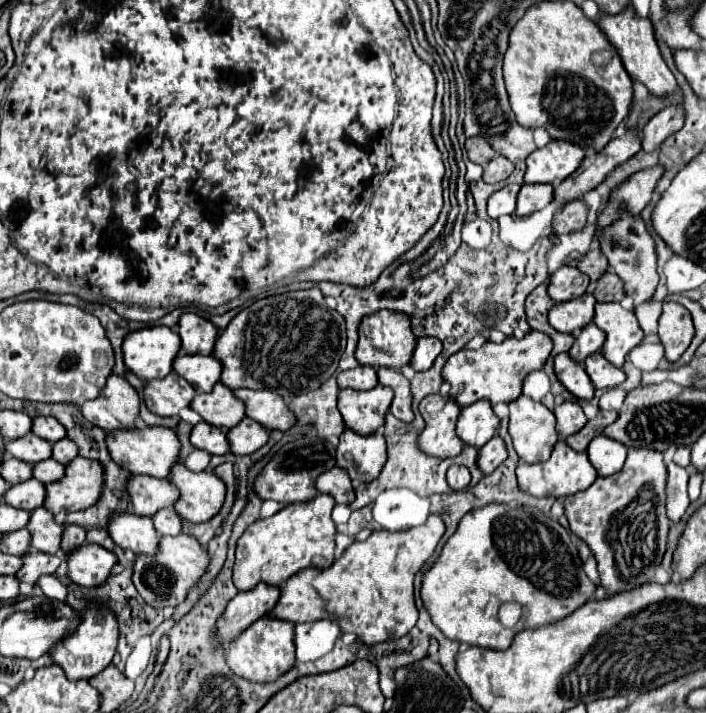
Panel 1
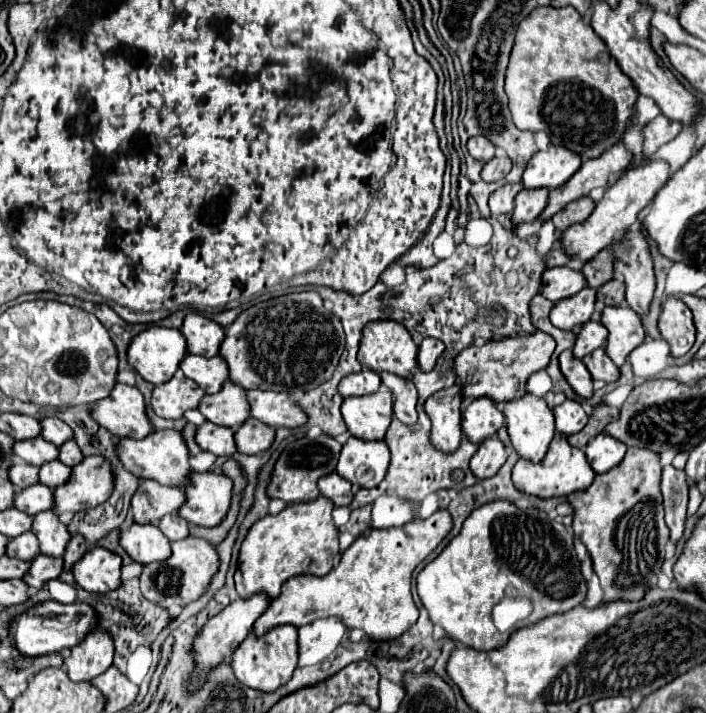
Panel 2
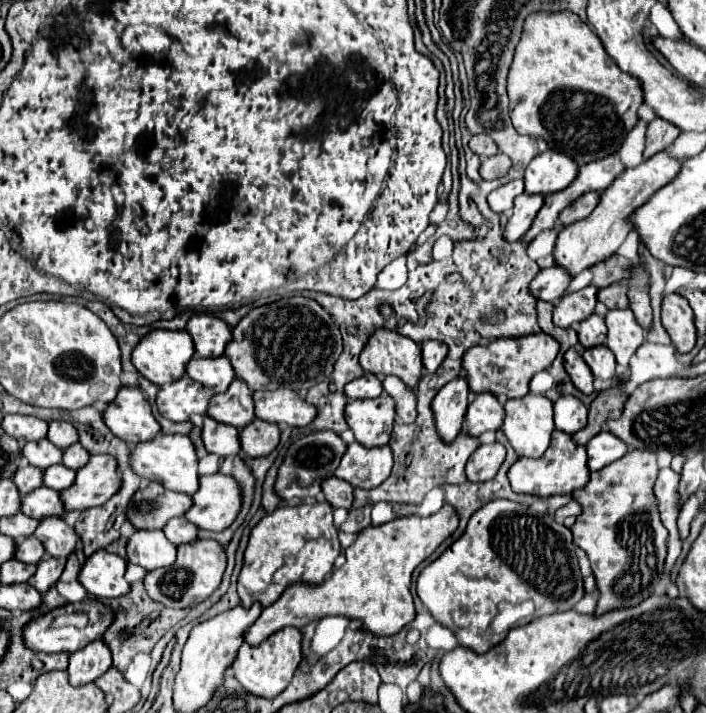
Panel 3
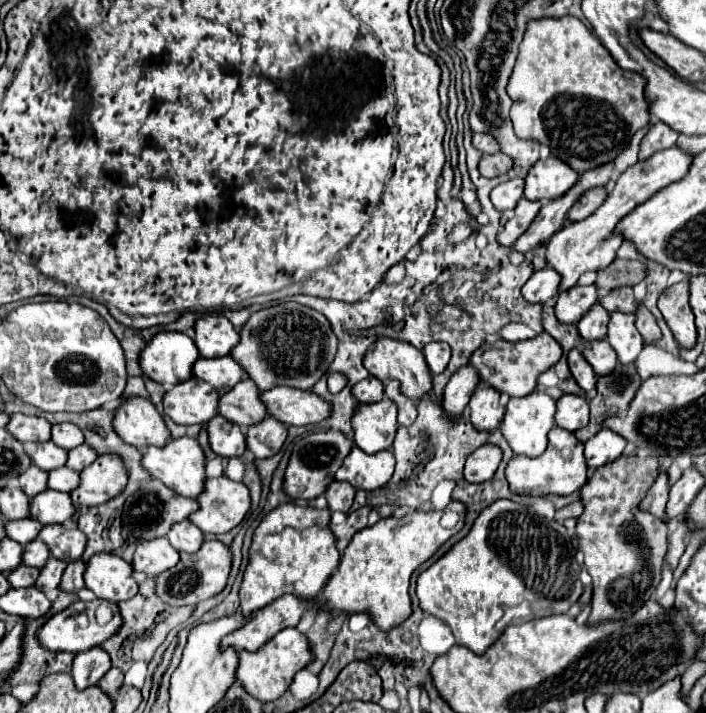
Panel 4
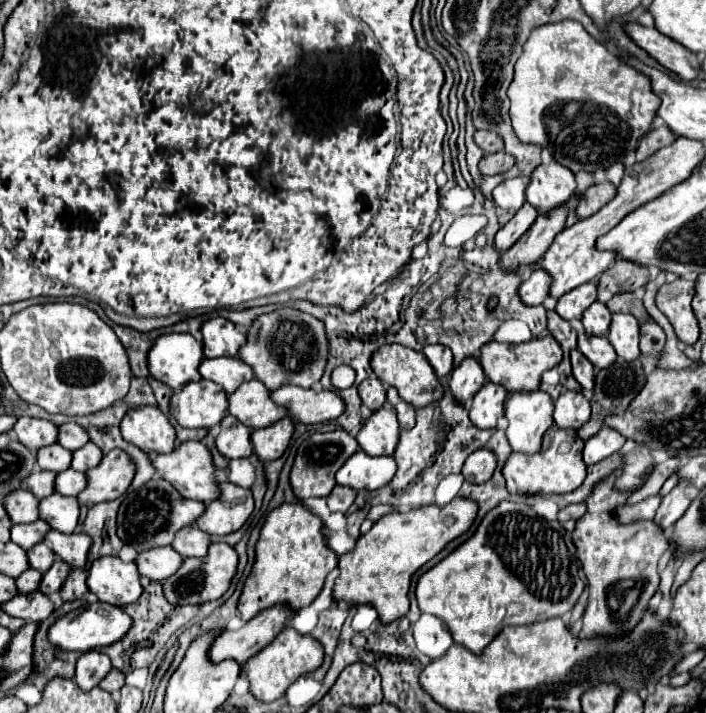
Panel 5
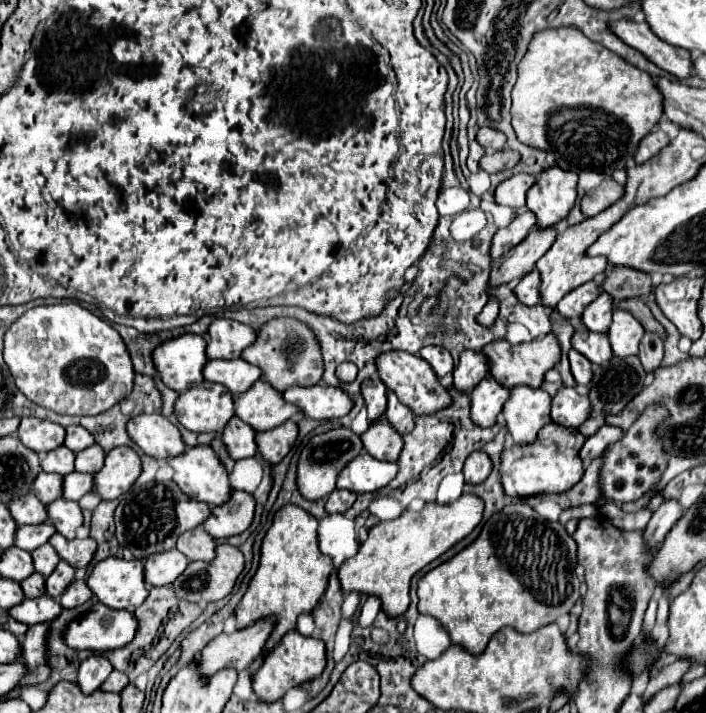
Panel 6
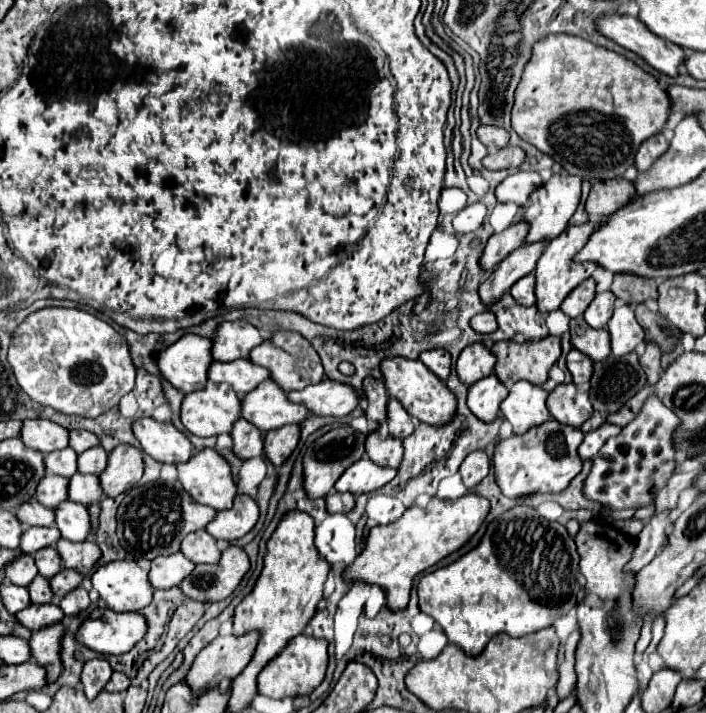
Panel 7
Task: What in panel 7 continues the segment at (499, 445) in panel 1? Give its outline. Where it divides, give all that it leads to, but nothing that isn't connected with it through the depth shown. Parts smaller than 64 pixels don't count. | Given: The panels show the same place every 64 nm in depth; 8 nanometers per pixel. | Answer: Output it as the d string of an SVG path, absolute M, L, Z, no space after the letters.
M472 452L460 466L460 476L462 482L468 490L472 490L476 484L480 484L488 472L490 472L490 458L486 456L486 452Z

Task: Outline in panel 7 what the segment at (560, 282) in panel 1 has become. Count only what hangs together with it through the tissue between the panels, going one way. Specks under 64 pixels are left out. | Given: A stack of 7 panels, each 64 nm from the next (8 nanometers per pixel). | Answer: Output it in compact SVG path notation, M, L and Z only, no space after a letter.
M534 274L524 276L510 288L512 298L522 306L534 306Z

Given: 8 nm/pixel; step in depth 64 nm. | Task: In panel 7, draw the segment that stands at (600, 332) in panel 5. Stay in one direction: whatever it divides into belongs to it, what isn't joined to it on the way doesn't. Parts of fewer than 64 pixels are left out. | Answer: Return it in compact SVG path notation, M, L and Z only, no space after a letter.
M600 292L596 294L594 302L590 302L588 310L584 312L584 320L592 326L592 328L606 328L608 320L612 318L614 312L614 294L612 292Z

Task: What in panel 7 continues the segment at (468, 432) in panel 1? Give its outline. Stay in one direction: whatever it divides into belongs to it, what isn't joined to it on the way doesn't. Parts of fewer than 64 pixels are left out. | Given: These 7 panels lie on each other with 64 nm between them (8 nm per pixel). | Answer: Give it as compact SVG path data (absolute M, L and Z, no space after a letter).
M490 374L468 388L468 408L482 422L492 422L498 416L500 404L506 396L506 386L502 386L502 382L498 382L498 378Z

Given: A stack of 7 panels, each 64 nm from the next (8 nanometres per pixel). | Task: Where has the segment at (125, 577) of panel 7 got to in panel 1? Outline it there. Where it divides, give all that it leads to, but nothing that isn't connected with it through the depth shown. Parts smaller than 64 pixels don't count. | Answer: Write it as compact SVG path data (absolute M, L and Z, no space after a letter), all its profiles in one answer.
M88 544L74 550L70 558L66 558L66 564L74 584L98 588L112 576L112 568L118 564L118 558L114 552L98 544Z

